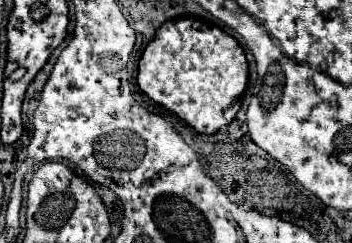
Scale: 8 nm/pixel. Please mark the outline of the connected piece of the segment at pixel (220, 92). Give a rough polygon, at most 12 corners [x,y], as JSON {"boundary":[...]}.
{"boundary":[[198,17],[166,21],[140,89],[216,133],[234,119],[248,61]]}

